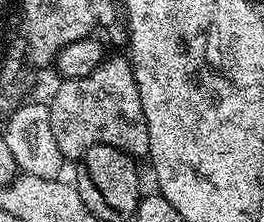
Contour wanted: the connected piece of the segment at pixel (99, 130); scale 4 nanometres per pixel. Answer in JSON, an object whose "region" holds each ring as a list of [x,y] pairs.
{"region":[[[106,57],[93,72],[88,73],[82,78],[66,78],[60,83],[62,86],[53,94],[53,99],[48,99],[49,115],[51,116],[51,133],[55,135],[55,144],[59,144],[59,152],[67,160],[80,159],[87,148],[98,146],[99,144],[107,144],[111,148],[119,148],[124,154],[129,154],[134,160],[141,160],[148,155],[149,152],[149,133],[147,132],[147,120],[143,116],[143,104],[139,100],[139,88],[135,84],[135,76],[133,75],[133,65],[129,63],[128,57],[113,58]]]}

